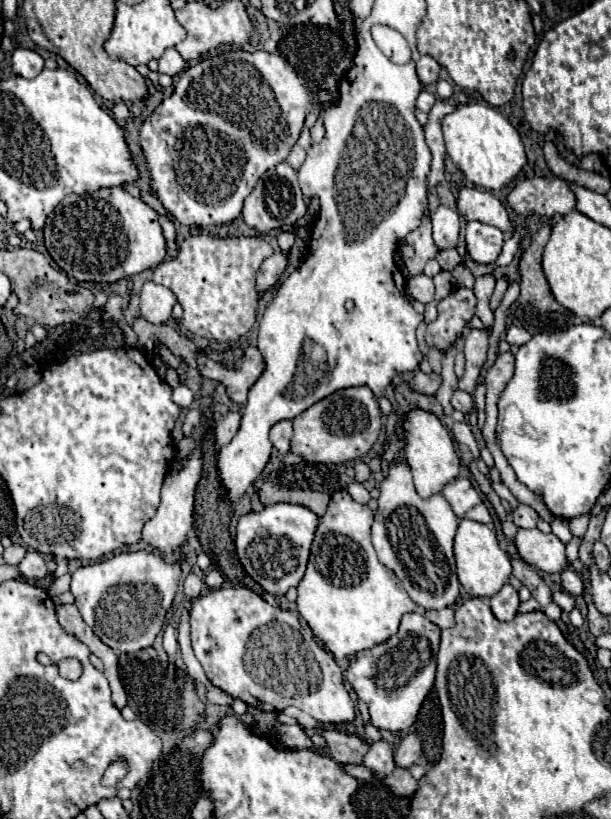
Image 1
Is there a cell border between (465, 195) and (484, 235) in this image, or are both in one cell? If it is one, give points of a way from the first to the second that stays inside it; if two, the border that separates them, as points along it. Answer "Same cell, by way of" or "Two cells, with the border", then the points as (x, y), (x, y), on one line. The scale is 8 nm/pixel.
Two cells, with the border (468, 222), (476, 221), (482, 222), (482, 224), (495, 226), (496, 228), (499, 228), (507, 237)

